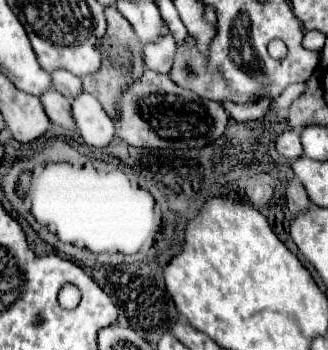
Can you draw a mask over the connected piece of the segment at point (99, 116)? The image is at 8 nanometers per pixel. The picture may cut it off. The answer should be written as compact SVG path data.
M82 92L72 100L72 118L80 130L80 136L90 146L108 146L108 142L114 138L110 116L88 92Z

